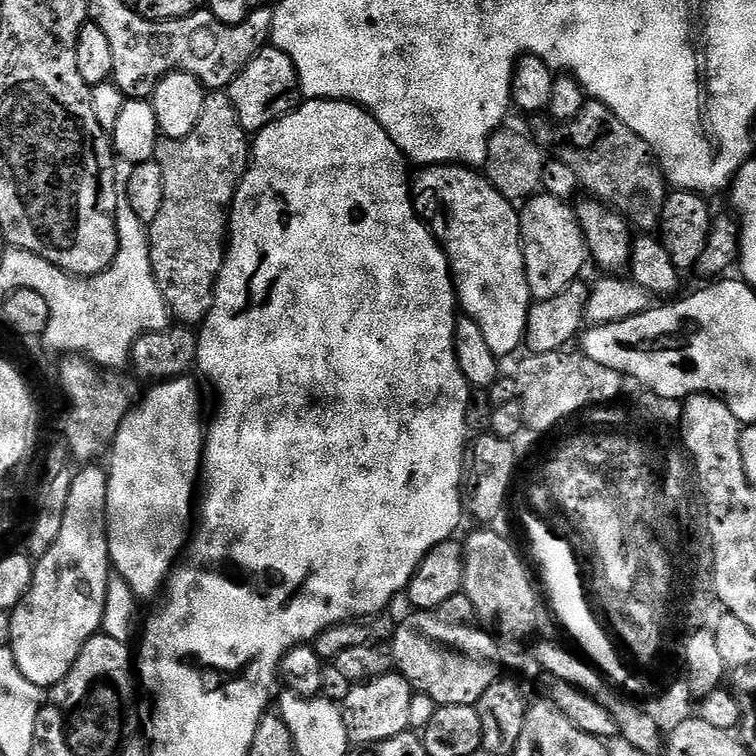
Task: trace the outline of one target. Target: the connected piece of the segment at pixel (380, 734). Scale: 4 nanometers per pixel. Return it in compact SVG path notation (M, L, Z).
M393 670L384 676L375 676L365 684L354 684L342 701L344 725L349 741L353 745L369 744L375 746L383 740L394 738L409 731L410 702L414 689L405 676Z

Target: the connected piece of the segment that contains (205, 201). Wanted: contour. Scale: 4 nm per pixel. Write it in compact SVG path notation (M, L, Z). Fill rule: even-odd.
M212 90L207 93L202 106L202 118L198 118L198 126L186 134L181 140L161 138L156 143L156 164L162 166L162 186L166 186L166 194L162 198L162 210L158 210L158 218L148 225L148 241L150 242L150 266L154 270L154 278L158 282L158 290L162 290L162 298L166 302L171 319L184 326L199 326L208 317L212 309L212 293L216 290L216 279L224 265L226 237L228 235L228 214L232 207L232 199L240 179L248 168L250 155L250 136L238 122L238 114L230 102L227 91Z

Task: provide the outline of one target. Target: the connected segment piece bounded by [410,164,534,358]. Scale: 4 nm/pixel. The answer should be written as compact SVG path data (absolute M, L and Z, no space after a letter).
M434 164L417 171L410 184L412 207L427 224L452 267L452 282L456 285L456 298L463 315L469 316L482 329L490 350L507 358L524 344L526 318L534 297L526 278L524 243L520 241L520 214L517 205L507 200L479 171L458 164Z

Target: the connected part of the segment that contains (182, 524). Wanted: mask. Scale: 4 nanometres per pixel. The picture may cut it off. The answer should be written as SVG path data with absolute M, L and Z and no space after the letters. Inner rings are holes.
M177 378L157 383L148 393L143 393L142 399L129 412L128 417L122 422L116 440L112 443L110 455L107 457L106 471L108 474L108 559L115 575L126 578L130 582L130 590L138 598L152 596L165 587L166 581L174 567L181 559L186 548L186 541L190 536L190 525L194 520L194 496L192 500L192 487L197 487L198 479L202 474L202 457L204 454L204 438L206 435L205 417L200 417L200 388L192 378Z

